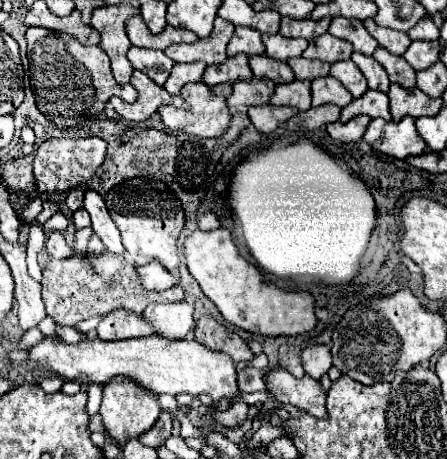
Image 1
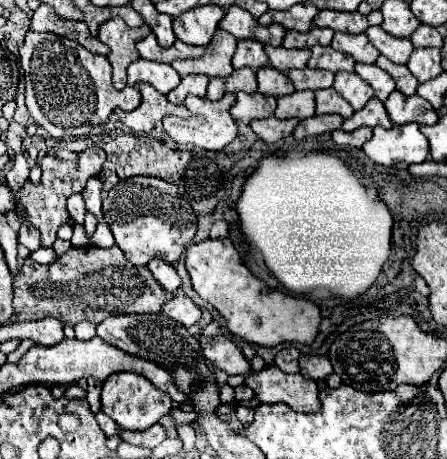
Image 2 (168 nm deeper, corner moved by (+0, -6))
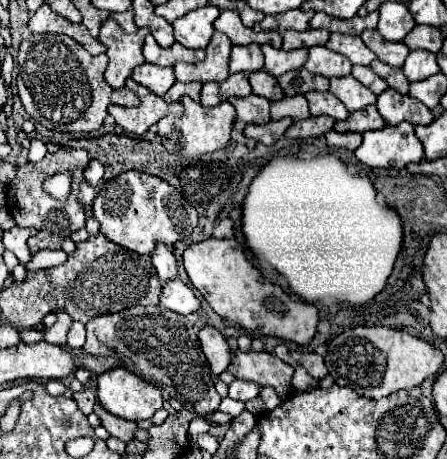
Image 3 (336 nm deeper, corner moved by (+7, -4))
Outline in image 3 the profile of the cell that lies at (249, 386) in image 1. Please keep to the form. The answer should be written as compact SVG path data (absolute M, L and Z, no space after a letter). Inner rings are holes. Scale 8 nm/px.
M233 380L229 384L229 398L233 400L241 400L241 402L247 402L247 400L253 400L259 396L259 386L249 382L249 380Z

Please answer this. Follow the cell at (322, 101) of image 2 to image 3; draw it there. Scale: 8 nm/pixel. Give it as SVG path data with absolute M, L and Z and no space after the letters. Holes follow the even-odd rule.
M309 92L305 94L305 98L309 102L311 116L325 114L325 116L333 116L335 120L345 120L349 116L343 102L337 100L331 92Z

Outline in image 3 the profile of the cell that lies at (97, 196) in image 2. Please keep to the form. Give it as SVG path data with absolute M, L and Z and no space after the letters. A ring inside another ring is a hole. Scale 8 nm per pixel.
M89 160L89 164L87 164L87 168L85 168L85 178L87 178L87 182L91 184L91 186L97 186L99 184L99 180L103 178L103 164L99 162L99 160Z

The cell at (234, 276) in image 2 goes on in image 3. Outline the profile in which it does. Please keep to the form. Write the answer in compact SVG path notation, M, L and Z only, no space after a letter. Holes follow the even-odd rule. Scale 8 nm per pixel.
M209 238L191 244L183 252L183 266L193 282L193 286L203 294L209 306L221 318L239 324L255 336L277 336L305 346L313 340L319 324L317 308L303 300L293 300L281 286L271 284L263 274L247 260L245 246L237 238ZM269 304L269 308L267 308Z

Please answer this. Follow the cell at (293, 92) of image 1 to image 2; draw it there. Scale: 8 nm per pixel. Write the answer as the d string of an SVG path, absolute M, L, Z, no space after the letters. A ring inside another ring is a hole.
M300 90L290 96L280 96L278 98L278 108L276 108L276 118L310 118L314 116L314 92L312 90Z

